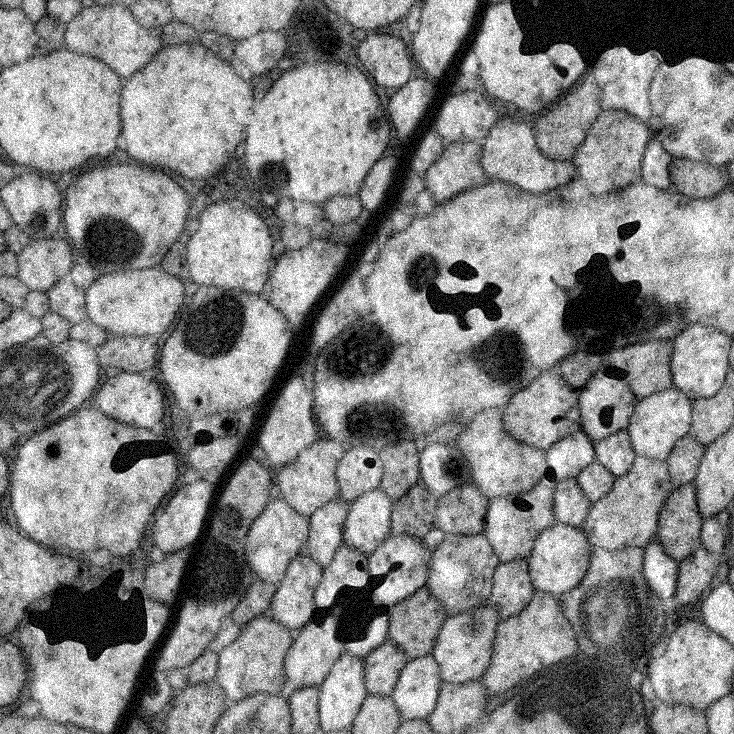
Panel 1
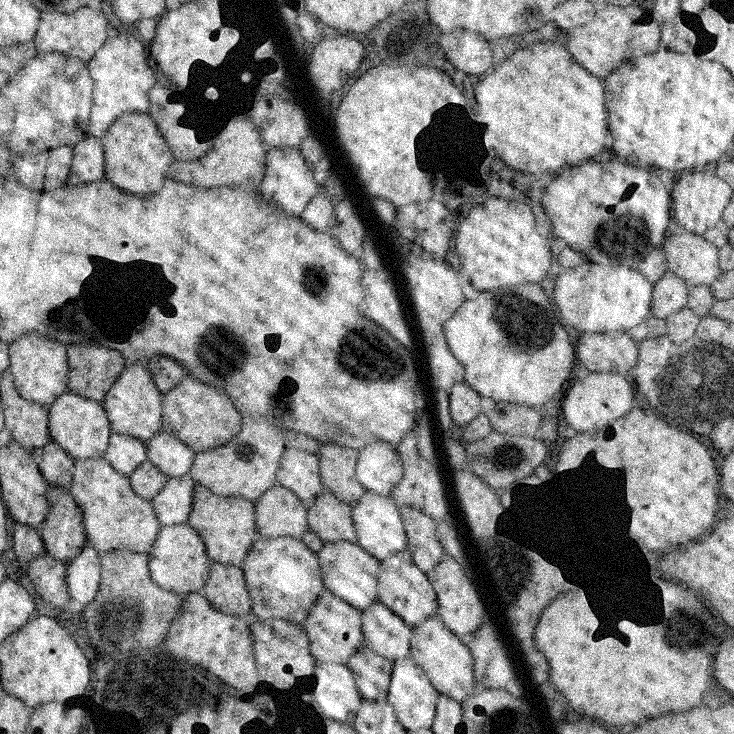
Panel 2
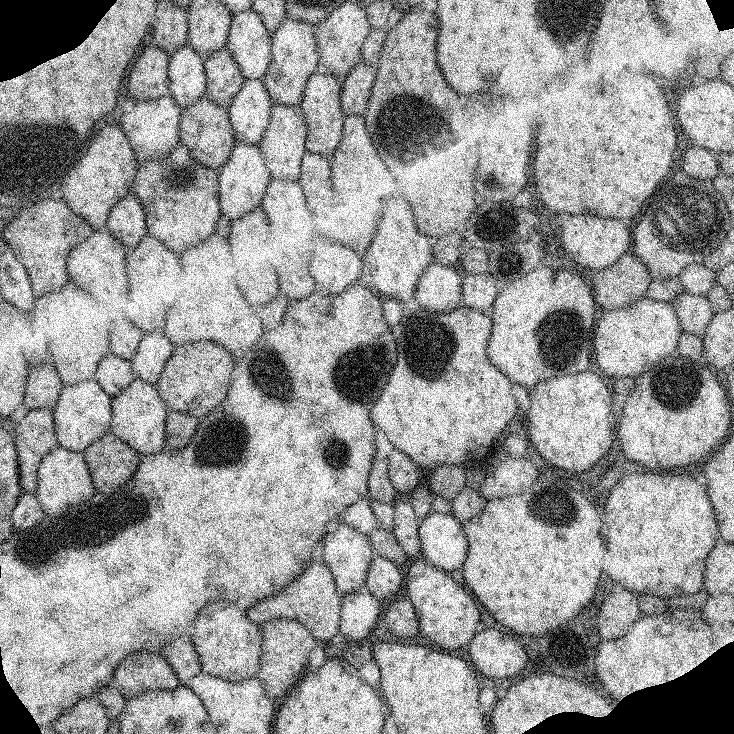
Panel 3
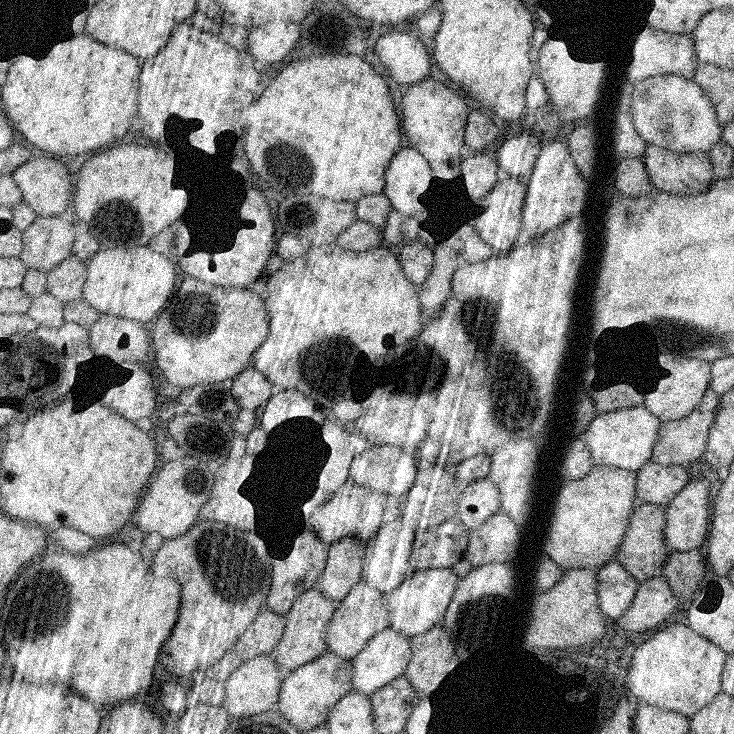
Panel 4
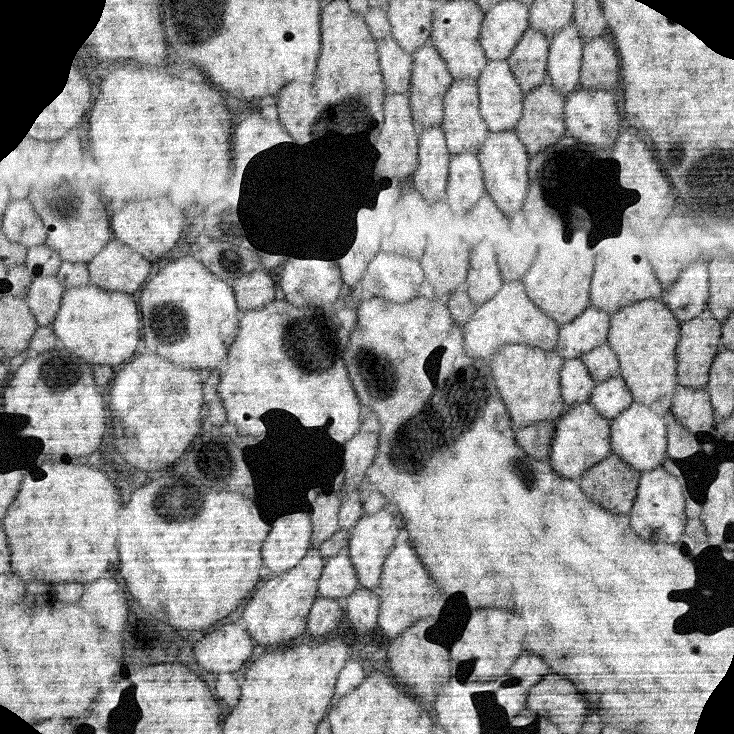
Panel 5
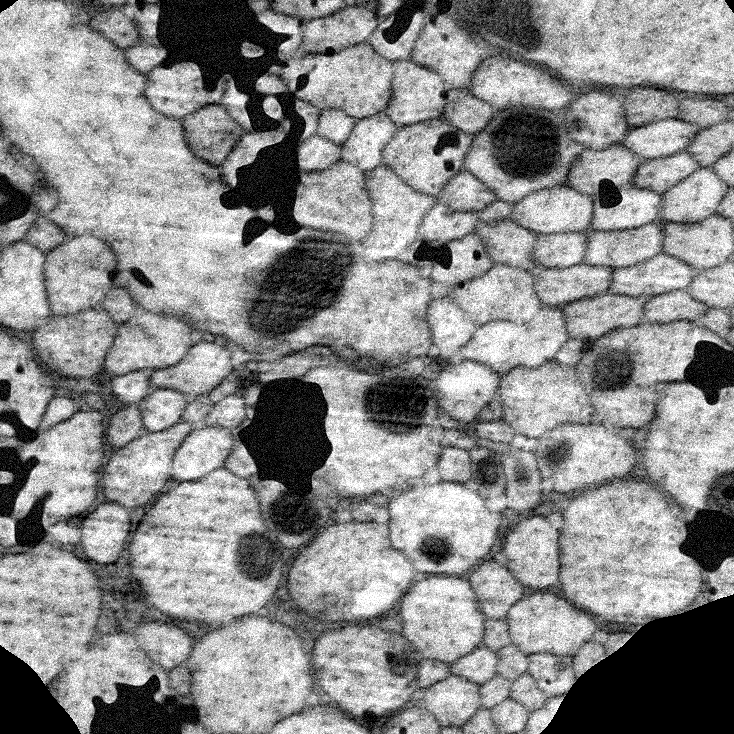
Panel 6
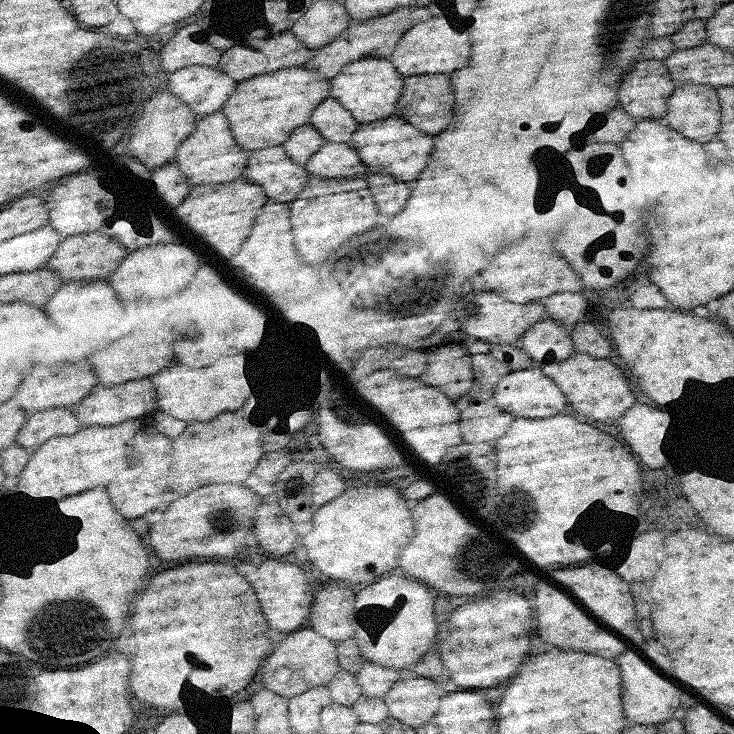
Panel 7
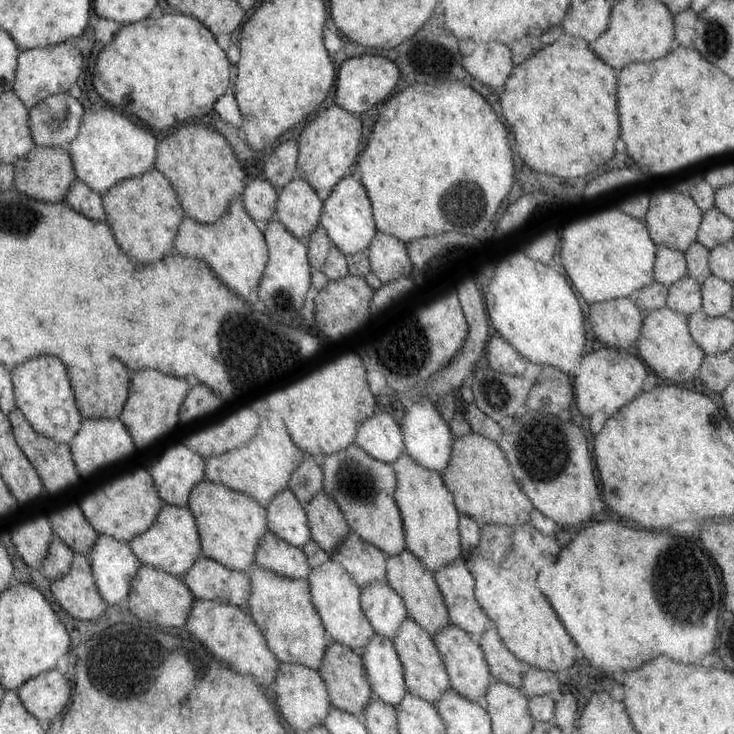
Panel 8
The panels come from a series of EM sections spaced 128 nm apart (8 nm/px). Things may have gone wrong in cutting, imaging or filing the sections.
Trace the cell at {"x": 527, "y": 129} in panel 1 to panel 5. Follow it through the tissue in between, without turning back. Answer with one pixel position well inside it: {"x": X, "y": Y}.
{"x": 407, "y": 594}

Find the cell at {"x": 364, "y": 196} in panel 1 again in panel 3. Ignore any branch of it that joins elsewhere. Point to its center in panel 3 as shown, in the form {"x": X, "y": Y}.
{"x": 443, "y": 545}

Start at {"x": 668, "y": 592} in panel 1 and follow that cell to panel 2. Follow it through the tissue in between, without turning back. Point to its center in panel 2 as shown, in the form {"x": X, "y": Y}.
{"x": 83, "y": 578}

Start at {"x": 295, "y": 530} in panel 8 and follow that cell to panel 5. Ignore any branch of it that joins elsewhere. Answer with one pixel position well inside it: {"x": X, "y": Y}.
{"x": 485, "y": 281}

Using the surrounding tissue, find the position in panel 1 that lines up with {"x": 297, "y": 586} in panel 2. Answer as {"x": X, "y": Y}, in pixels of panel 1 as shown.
{"x": 443, "y": 588}

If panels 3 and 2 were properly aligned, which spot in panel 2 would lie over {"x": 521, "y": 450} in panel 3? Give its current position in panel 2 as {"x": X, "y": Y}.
{"x": 439, "y": 241}

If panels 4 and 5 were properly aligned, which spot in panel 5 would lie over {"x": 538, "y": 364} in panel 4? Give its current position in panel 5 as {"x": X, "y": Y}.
{"x": 465, "y": 437}

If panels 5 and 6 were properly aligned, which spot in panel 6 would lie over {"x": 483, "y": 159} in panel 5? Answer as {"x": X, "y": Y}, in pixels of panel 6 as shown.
{"x": 559, "y": 234}

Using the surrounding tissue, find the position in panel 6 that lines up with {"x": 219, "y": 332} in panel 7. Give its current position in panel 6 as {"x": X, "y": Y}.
{"x": 501, "y": 294}

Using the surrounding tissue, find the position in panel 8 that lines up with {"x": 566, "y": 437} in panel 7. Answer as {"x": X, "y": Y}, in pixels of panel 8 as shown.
{"x": 382, "y": 166}

